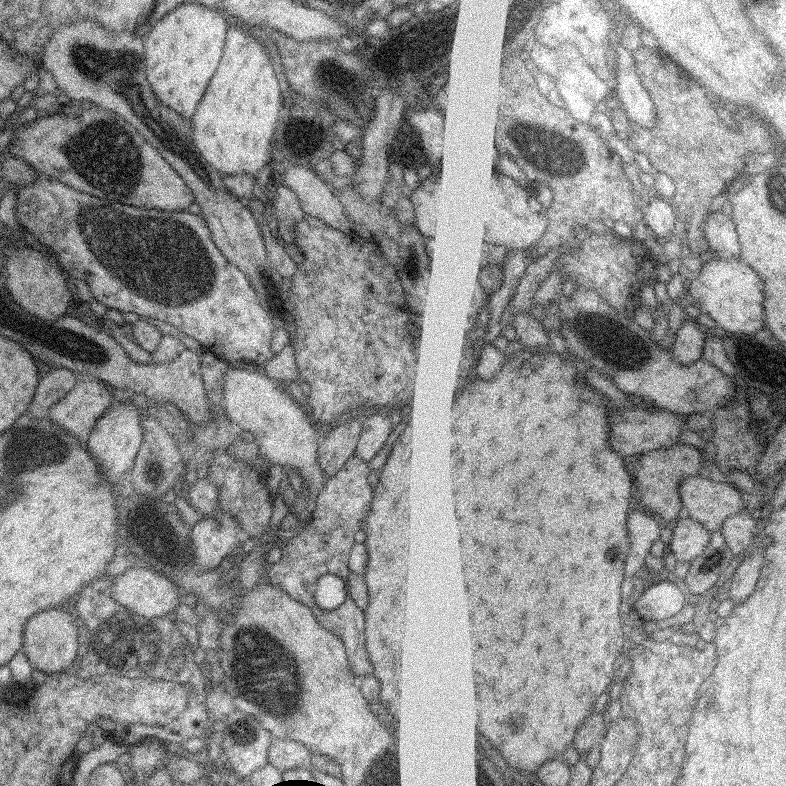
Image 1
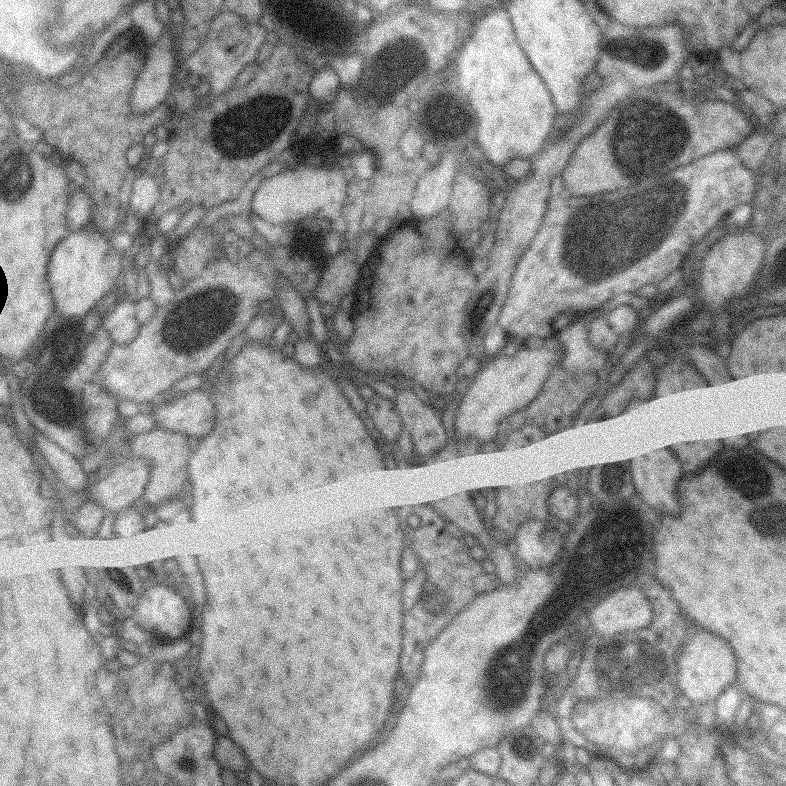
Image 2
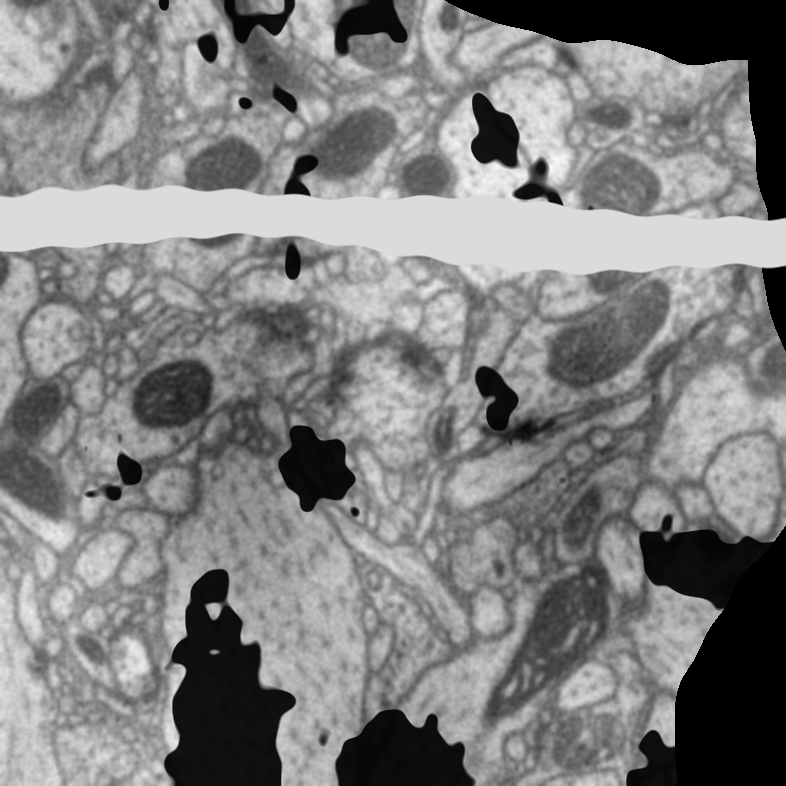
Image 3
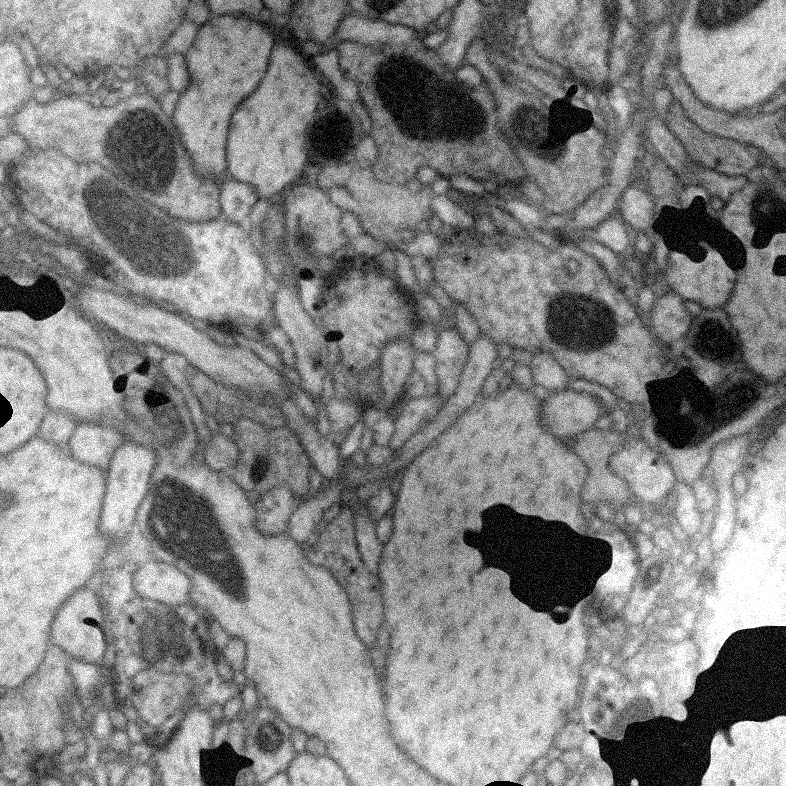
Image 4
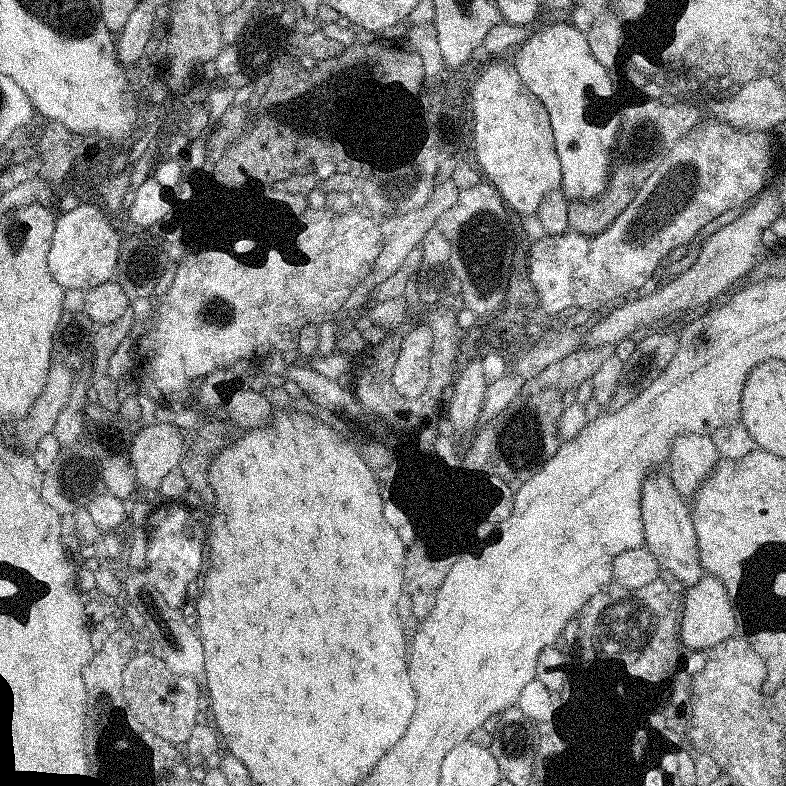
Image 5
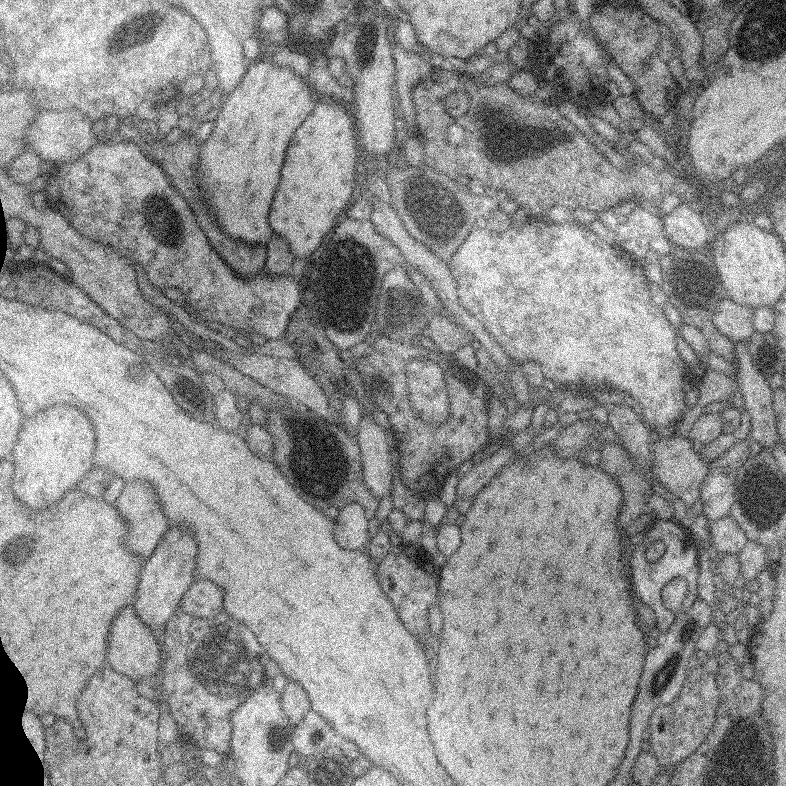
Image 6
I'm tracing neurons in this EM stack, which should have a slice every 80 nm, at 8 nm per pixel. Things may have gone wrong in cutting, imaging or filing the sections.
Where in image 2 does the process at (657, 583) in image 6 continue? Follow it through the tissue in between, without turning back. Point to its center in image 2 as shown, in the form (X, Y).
(160, 611)

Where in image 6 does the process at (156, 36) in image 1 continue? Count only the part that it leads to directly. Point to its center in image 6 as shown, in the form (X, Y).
(238, 166)

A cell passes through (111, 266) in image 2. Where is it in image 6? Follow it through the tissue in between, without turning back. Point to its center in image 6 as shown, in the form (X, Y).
(750, 265)

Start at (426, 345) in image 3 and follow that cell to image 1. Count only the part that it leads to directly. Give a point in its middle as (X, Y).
(287, 209)

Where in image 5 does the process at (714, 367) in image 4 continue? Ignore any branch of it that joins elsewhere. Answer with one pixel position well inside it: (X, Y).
(42, 422)

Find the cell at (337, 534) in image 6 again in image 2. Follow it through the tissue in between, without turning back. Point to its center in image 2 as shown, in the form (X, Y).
(538, 545)

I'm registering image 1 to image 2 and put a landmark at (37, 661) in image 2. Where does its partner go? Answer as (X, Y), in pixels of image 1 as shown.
(779, 637)

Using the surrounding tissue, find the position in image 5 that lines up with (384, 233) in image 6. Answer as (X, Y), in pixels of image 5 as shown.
(449, 201)

